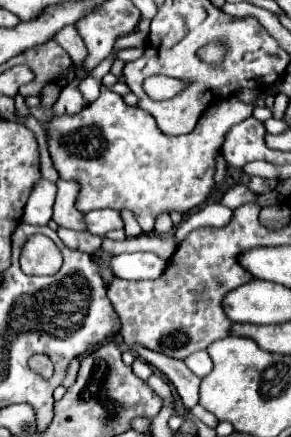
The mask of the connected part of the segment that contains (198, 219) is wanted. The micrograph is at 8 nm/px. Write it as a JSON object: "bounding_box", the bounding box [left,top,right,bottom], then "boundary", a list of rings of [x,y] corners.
{"bounding_box":[174,202,232,244],"boundary":[[[208,202],[204,204],[200,210],[192,212],[188,218],[182,220],[182,224],[176,228],[174,236],[176,236],[176,244],[188,234],[192,232],[194,228],[200,228],[200,226],[216,226],[216,228],[222,228],[226,226],[230,220],[232,220],[232,210],[220,206],[218,202]]]}

